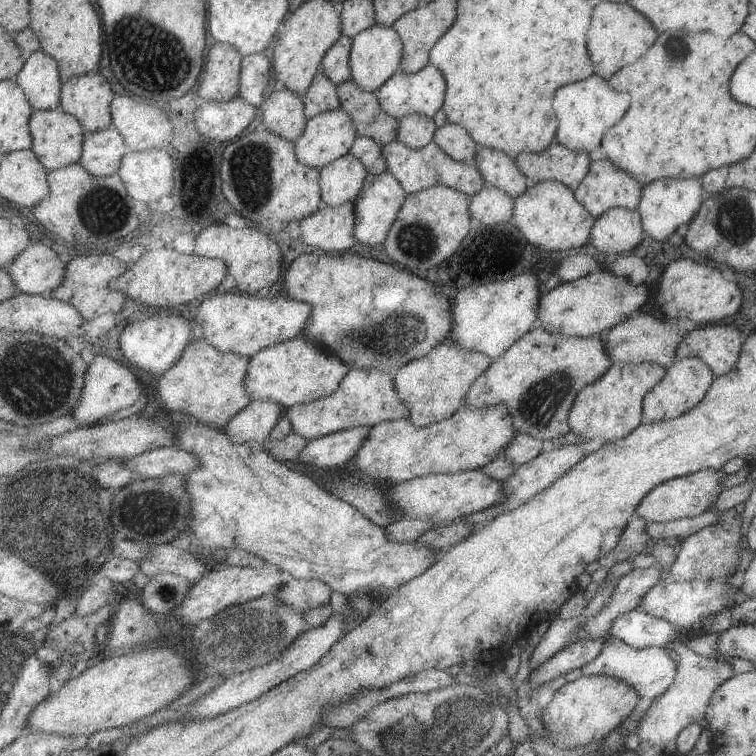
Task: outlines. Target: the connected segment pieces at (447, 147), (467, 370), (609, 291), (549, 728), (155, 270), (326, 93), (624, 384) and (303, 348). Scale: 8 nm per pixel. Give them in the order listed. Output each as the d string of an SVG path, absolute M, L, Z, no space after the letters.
M445 123L444 126L438 127L433 142L440 146L449 158L464 162L467 166L474 166L478 146L458 124Z
M451 341L439 344L425 357L419 357L392 371L393 386L409 410L408 419L413 426L431 425L449 418L464 404L465 394L471 383L479 376L492 358L477 352L467 352Z
M597 271L541 294L537 300L537 326L569 337L589 337L607 331L618 322L623 322L631 312L641 308L649 298L646 284L633 285L622 276L613 276L609 271Z
M581 675L573 682L566 682L553 694L551 701L541 710L535 722L539 733L553 746L577 748L590 742L599 742L611 730L631 714L639 696L635 690L621 680L608 676Z
M165 245L159 252L145 251L135 263L129 265L123 276L112 280L110 287L124 292L135 301L139 300L142 306L150 306L154 312L169 312L178 304L189 304L211 290L221 291L221 282L227 278L227 274L229 269L224 260L181 254Z
M323 65L320 66L319 72L303 102L305 102L308 119L327 111L341 109L342 104L337 83L329 80L329 76L325 76Z
M650 362L637 363L636 365L631 363L612 363L605 371L605 374L602 374L595 382L584 386L575 395L567 416L570 431L573 434L577 434L581 441L592 440L594 438L612 441L623 438L628 432L631 432L636 426L644 422L641 406L643 396L663 378L665 371L666 367Z
M302 335L264 348L252 357L245 386L252 401L273 400L284 409L289 409L335 394L350 369L350 366L333 356L328 349L316 345Z

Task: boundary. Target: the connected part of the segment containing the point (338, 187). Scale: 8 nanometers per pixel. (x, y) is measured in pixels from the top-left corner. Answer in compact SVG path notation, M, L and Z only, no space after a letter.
M349 153L321 170L321 196L324 206L341 206L355 202L369 171L365 163Z

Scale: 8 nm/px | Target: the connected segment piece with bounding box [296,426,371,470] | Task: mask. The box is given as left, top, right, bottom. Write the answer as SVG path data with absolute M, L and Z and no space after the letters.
M360 426L308 441L299 452L296 461L321 470L341 468L346 466L351 458L355 458L355 454L361 450L361 444L367 440L369 432L371 427Z

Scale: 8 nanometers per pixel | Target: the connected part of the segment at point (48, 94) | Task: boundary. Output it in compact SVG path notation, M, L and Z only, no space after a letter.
M37 51L26 59L24 69L19 73L17 81L21 85L21 88L28 94L29 102L32 103L34 109L61 109L64 81L57 59L47 54L47 52Z

